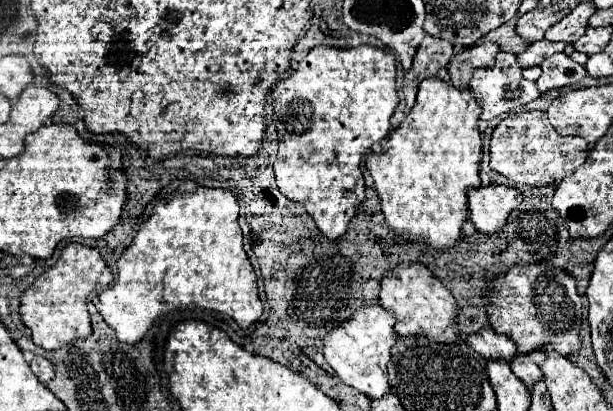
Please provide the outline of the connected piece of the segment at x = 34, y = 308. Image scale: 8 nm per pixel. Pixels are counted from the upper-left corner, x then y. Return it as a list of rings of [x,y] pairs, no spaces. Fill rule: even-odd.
[[[69,243],[63,247],[59,261],[41,273],[35,283],[21,295],[21,321],[31,329],[31,339],[45,351],[61,349],[63,345],[91,335],[91,319],[87,297],[93,289],[107,288],[115,280],[97,249]]]

